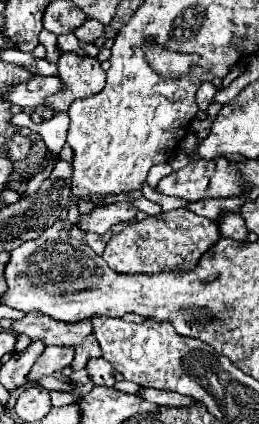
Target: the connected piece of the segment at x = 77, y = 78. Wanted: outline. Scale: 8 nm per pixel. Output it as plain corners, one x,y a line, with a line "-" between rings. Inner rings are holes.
64,52
60,56
58,76
64,84
64,92
48,98
48,106
52,110
66,112
74,100
94,96
106,84
106,72
100,68
100,60
78,56
76,52

